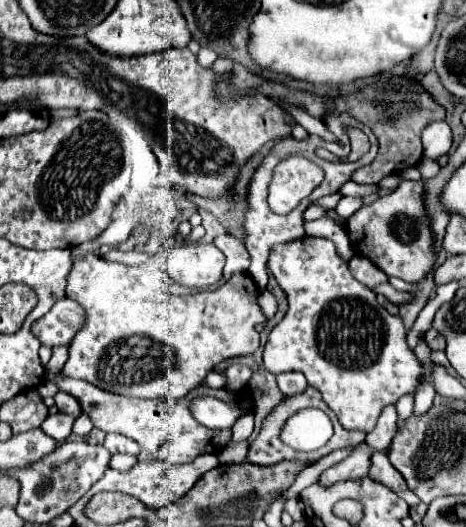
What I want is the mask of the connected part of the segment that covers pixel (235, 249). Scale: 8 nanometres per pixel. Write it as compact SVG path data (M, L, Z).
M219 235L215 239L215 245L225 253L227 257L227 267L223 271L223 279L221 283L225 283L233 271L247 271L247 265L249 265L249 253L243 245L241 239L233 237L233 235Z

